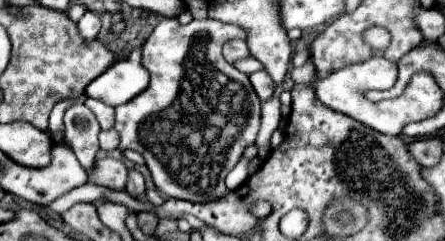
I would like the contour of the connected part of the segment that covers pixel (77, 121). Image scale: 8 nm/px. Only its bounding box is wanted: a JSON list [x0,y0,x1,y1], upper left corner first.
[65,105,99,173]

